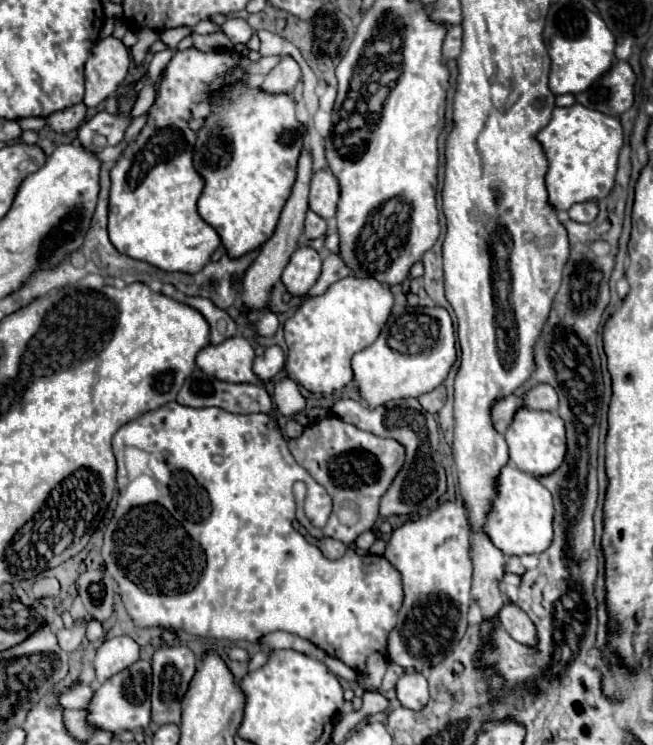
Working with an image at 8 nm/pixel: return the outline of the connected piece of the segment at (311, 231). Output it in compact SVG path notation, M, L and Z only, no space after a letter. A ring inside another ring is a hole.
M307 211L307 219L305 219L305 237L307 239L319 239L323 237L327 231L327 223L323 217L319 217L313 211Z

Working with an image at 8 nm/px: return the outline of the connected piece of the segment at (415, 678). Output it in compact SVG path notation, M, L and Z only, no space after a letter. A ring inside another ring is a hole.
M405 669L405 675L401 675L397 681L397 699L403 707L409 707L413 711L421 709L429 701L427 679L419 671Z

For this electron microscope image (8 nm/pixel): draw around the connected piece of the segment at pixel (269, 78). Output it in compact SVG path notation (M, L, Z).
M283 57L277 63L277 67L265 75L265 79L261 81L259 89L261 91L269 91L271 95L293 93L293 89L299 83L299 79L301 79L299 65L291 57Z

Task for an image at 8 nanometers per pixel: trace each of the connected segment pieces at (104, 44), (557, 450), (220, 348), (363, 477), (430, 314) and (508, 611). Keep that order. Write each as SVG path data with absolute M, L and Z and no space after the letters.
M115 37L99 39L85 63L85 99L87 107L97 107L123 83L129 71L129 51Z
M521 407L513 417L513 423L507 427L505 441L509 445L509 459L529 475L547 475L553 473L565 457L565 425L557 413L551 411L533 411Z
M231 337L219 345L207 345L197 353L197 367L215 379L229 383L259 383L251 371L255 351L245 337Z
M329 415L321 421L315 421L305 427L303 435L289 439L289 451L295 461L313 475L333 499L333 513L329 523L323 529L313 527L309 521L299 521L309 535L313 537L333 537L343 541L347 547L353 547L357 535L369 531L379 513L379 499L399 473L405 461L405 449L393 439L381 439L367 431L357 429L351 423Z
M405 307L393 311L377 341L353 355L353 381L367 407L379 407L393 399L421 397L443 383L455 361L453 323L445 309Z
M505 603L499 621L515 641L525 645L535 645L535 627L527 617L527 613L517 603Z

